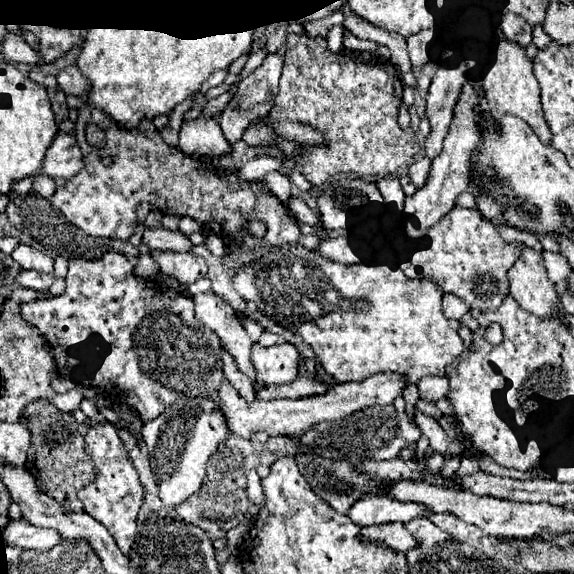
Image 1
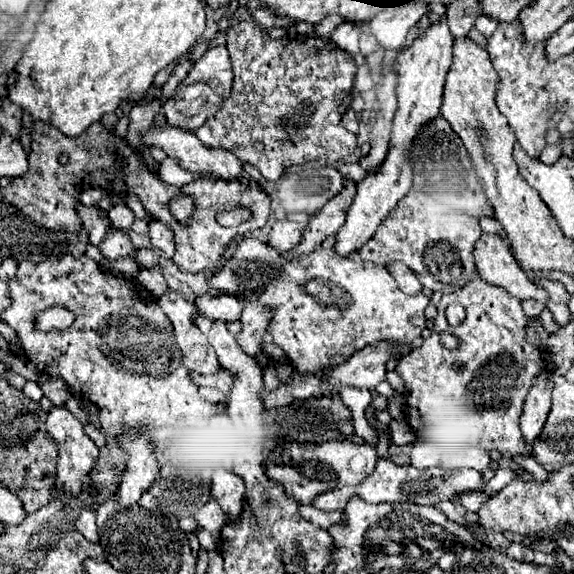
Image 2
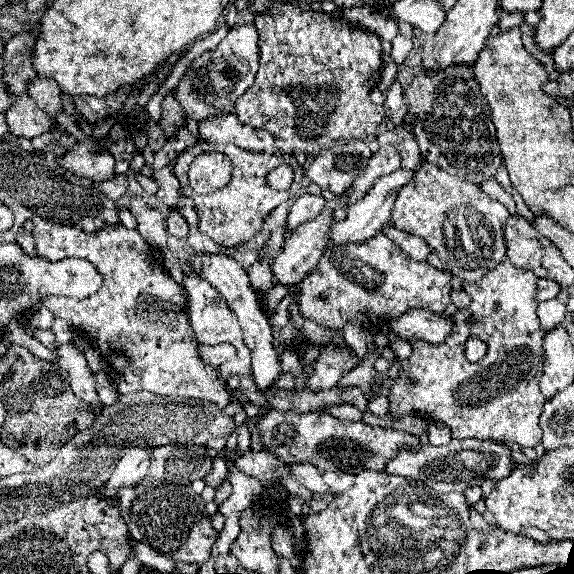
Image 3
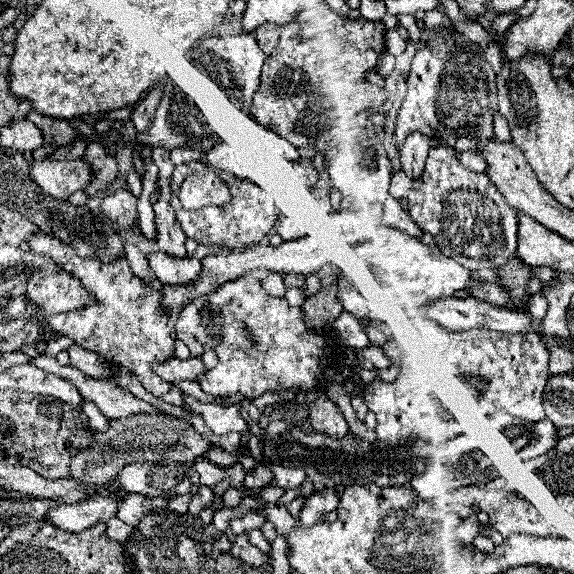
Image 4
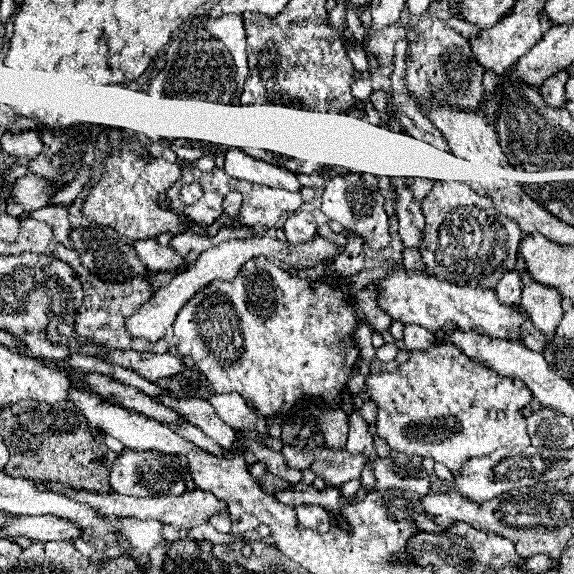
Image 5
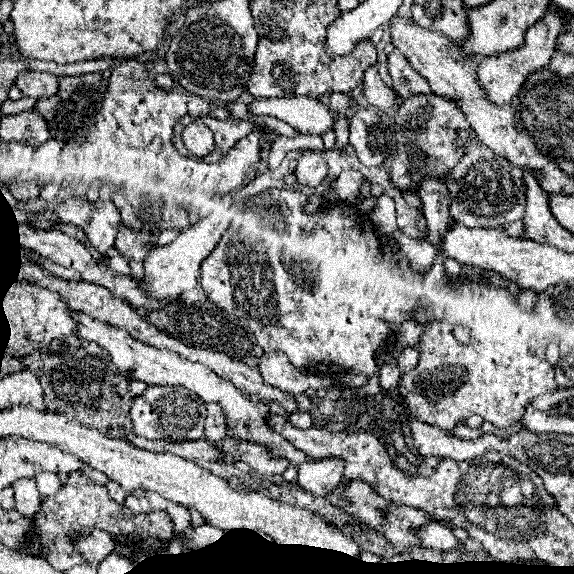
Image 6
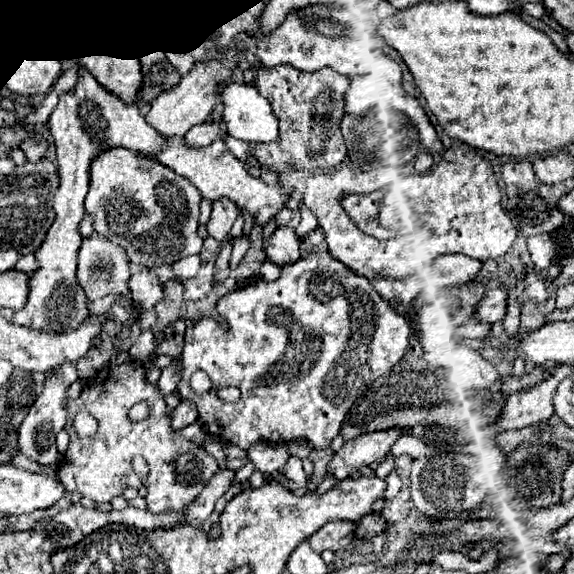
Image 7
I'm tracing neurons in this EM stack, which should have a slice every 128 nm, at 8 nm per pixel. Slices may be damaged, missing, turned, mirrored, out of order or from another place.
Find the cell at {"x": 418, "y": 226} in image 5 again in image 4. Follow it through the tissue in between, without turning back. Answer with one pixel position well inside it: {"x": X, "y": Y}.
{"x": 415, "y": 151}

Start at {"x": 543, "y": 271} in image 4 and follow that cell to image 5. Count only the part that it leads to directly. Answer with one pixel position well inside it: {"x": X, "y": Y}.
{"x": 510, "y": 289}

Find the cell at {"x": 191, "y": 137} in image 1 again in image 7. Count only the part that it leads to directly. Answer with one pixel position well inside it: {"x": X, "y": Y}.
{"x": 90, "y": 120}

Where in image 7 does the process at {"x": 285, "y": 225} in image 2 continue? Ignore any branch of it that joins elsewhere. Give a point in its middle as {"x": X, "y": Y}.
{"x": 282, "y": 250}

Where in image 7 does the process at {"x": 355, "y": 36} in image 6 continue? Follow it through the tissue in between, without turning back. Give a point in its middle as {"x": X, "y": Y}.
{"x": 248, "y": 118}

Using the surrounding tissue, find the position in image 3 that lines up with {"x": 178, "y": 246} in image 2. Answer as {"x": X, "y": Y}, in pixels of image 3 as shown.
{"x": 202, "y": 212}

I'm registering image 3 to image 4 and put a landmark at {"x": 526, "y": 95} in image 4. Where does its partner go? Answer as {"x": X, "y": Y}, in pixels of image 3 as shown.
{"x": 520, "y": 109}

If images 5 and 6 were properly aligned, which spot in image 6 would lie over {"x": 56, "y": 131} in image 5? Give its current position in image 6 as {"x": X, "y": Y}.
{"x": 71, "y": 68}

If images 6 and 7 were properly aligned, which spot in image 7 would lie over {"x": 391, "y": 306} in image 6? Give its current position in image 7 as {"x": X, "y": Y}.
{"x": 219, "y": 380}

